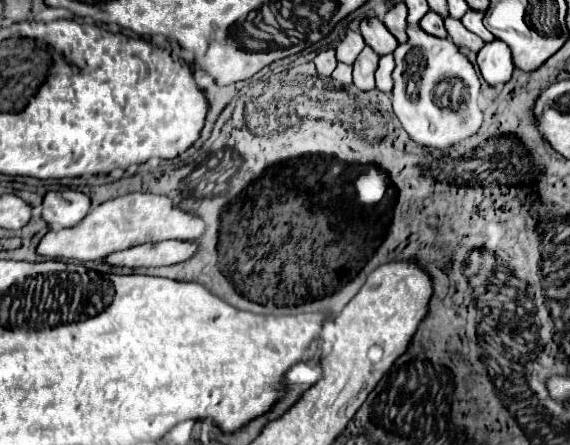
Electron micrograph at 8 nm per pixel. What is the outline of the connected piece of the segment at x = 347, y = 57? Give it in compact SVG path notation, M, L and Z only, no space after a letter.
M347 31L345 39L337 45L337 61L353 65L355 59L357 59L357 55L363 51L363 47L365 47L365 41L363 41L361 33Z

